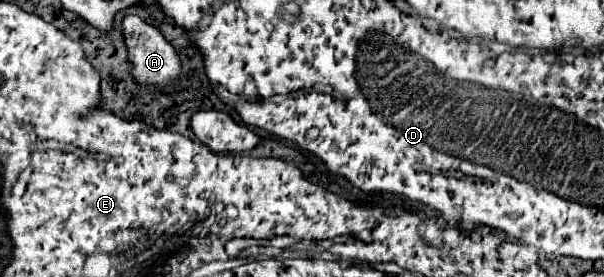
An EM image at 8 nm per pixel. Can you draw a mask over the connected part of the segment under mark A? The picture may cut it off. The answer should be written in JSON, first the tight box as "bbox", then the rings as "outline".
{"bbox":[122,16,180,86],"outline":[[[126,16],[122,26],[124,26],[126,48],[130,54],[130,64],[134,66],[132,68],[134,78],[138,78],[138,82],[142,82],[142,84],[160,84],[160,86],[176,82],[180,76],[180,58],[178,58],[174,46],[156,28],[152,28],[138,16]]]}

